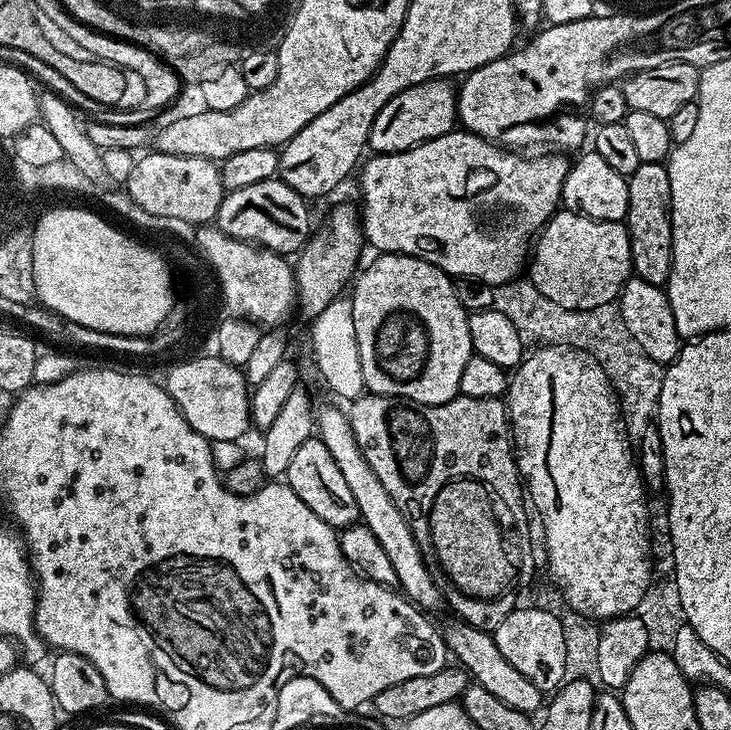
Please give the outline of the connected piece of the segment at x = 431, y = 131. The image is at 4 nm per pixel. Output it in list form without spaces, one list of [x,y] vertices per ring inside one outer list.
[[[447,79],[427,80],[418,86],[410,86],[402,90],[374,118],[374,126],[368,135],[368,148],[373,153],[405,152],[419,144],[430,142],[439,136],[445,136],[447,132],[457,127],[455,87],[451,88]]]

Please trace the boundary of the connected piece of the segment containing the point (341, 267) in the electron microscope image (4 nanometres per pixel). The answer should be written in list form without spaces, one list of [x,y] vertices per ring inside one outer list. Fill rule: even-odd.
[[[340,204],[328,216],[328,233],[325,236],[313,235],[311,239],[305,243],[300,249],[294,260],[294,275],[296,277],[296,299],[298,308],[308,315],[308,318],[315,318],[318,314],[322,314],[322,310],[326,310],[326,306],[330,306],[330,302],[334,302],[343,292],[344,287],[347,289],[353,283],[354,277],[357,275],[358,267],[356,263],[360,260],[360,251],[366,248],[364,238],[364,229],[360,219],[359,211],[348,204]]]

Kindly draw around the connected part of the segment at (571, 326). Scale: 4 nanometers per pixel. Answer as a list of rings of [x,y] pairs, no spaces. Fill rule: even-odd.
[[[524,278],[499,285],[493,291],[492,302],[496,311],[506,314],[506,318],[514,322],[514,330],[518,330],[518,338],[522,338],[525,345],[568,344],[572,348],[586,350],[596,358],[612,381],[612,391],[625,413],[655,417],[662,384],[638,384],[638,380],[648,380],[648,364],[654,366],[654,358],[650,358],[650,354],[646,354],[646,350],[634,342],[634,334],[626,330],[626,322],[615,303],[603,304],[590,310],[563,308],[550,302],[550,298],[543,296]]]

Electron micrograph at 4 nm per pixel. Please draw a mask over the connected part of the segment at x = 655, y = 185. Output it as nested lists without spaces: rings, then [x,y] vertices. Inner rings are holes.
[[[640,164],[638,170],[634,170],[634,174],[627,177],[628,193],[630,194],[630,202],[628,203],[628,214],[626,223],[628,226],[628,237],[630,238],[630,250],[632,251],[632,270],[635,275],[640,276],[646,282],[667,285],[670,274],[672,273],[672,199],[670,198],[670,174],[664,164]]]

